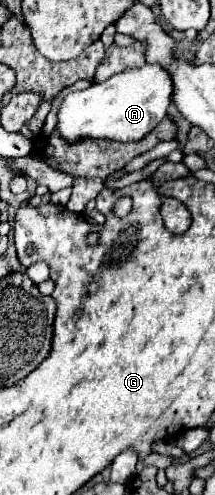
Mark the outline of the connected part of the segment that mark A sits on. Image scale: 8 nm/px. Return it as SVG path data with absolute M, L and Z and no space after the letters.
M144 65L140 69L128 69L126 73L112 75L110 79L102 83L92 83L84 91L68 93L58 105L56 131L70 145L82 139L114 139L114 141L124 141L124 143L140 141L166 117L166 109L170 103L172 103L172 79L168 77L168 71L160 69L160 65Z

